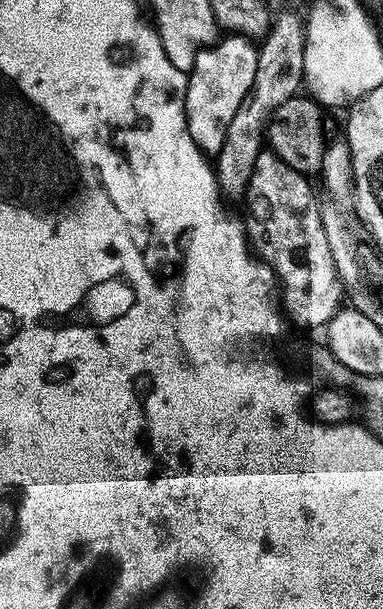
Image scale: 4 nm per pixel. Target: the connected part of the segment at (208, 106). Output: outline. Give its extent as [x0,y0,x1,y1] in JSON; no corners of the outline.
[186,34,258,158]

